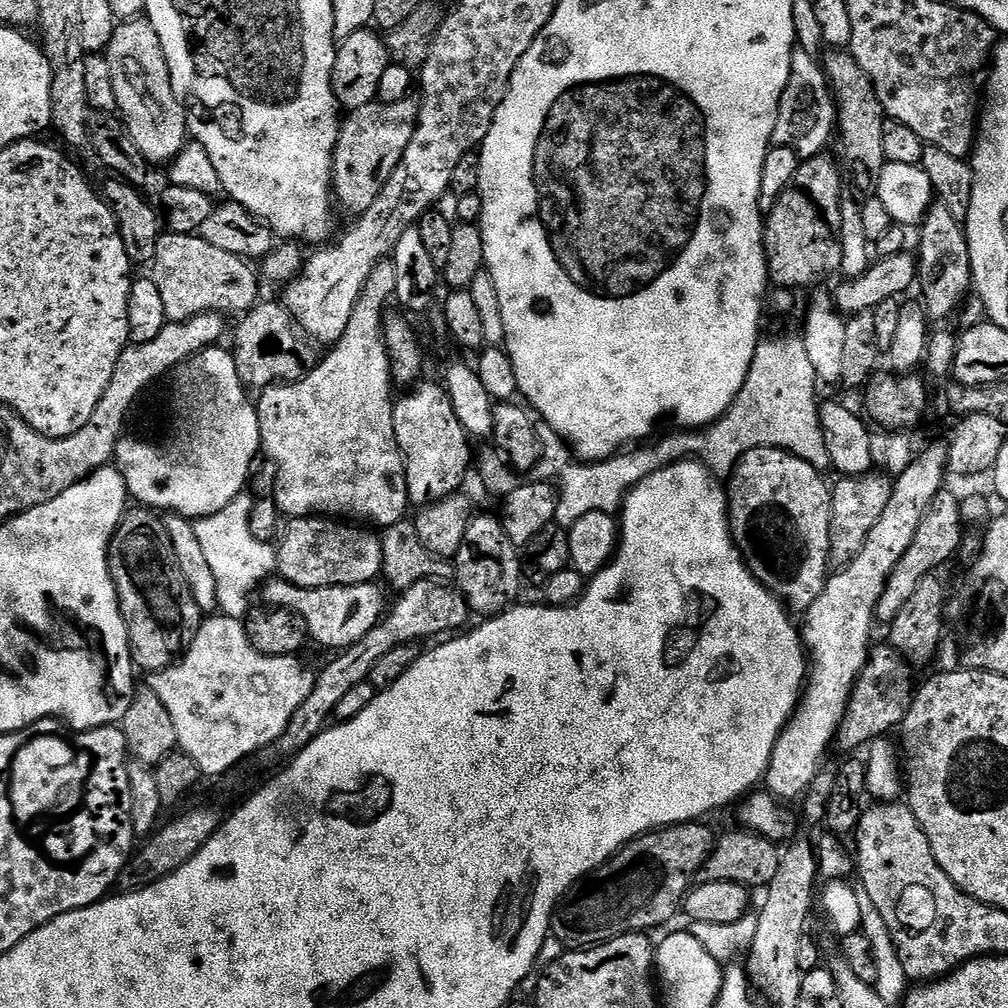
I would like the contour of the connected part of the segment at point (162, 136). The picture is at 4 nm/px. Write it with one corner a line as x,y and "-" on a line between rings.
128,18
117,23
106,55
110,62
110,78
114,78
119,119
127,126
130,138
134,138
134,146
142,150
153,166
167,165
189,143
190,133
188,113
174,94
170,66
154,26
146,18

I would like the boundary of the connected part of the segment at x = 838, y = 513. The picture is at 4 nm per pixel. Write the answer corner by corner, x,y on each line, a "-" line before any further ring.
873,470
864,476
845,476
831,485
832,509
830,510
830,560
833,565
849,564
862,550
862,542
866,542
866,534
874,530
878,518
882,518
882,510
886,510
886,502
892,497
893,481
887,475

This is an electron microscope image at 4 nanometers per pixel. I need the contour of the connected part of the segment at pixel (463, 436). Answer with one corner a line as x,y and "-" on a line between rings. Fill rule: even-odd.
417,383
409,396
401,400
399,397
392,405
394,434
404,456
408,498
416,506
433,504
447,496
457,495
463,489
460,487
468,476
468,467
474,464
474,448
472,452
468,445
470,435
455,417
448,393
439,383
424,383

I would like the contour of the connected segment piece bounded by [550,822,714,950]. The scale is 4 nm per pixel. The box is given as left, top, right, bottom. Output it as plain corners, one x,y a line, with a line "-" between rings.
707,823
674,824
655,832
647,832
636,840
629,840
612,859
596,868
589,876
583,876
568,893
556,909
552,911
551,935
568,950
595,948
619,936
629,936
632,932
647,933
647,928
660,928
675,912
681,911
684,897
693,887
694,881
704,869
704,863
712,853
714,835

